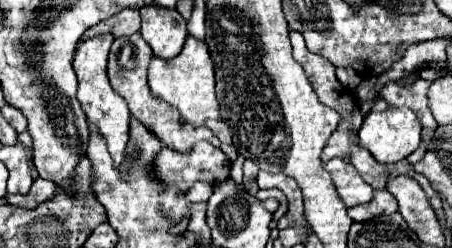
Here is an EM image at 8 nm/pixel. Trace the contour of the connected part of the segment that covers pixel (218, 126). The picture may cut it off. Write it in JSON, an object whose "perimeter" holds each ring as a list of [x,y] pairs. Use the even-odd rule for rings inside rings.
{"perimeter":[[[187,36],[185,46],[177,58],[161,60],[153,58],[149,64],[149,86],[151,92],[165,100],[167,104],[179,108],[181,116],[187,124],[195,126],[207,126],[211,132],[227,134],[227,144],[231,144],[231,132],[229,126],[219,116],[219,104],[215,98],[215,72],[213,72],[213,60],[209,56],[207,44],[203,40],[195,40],[193,36]]]}

